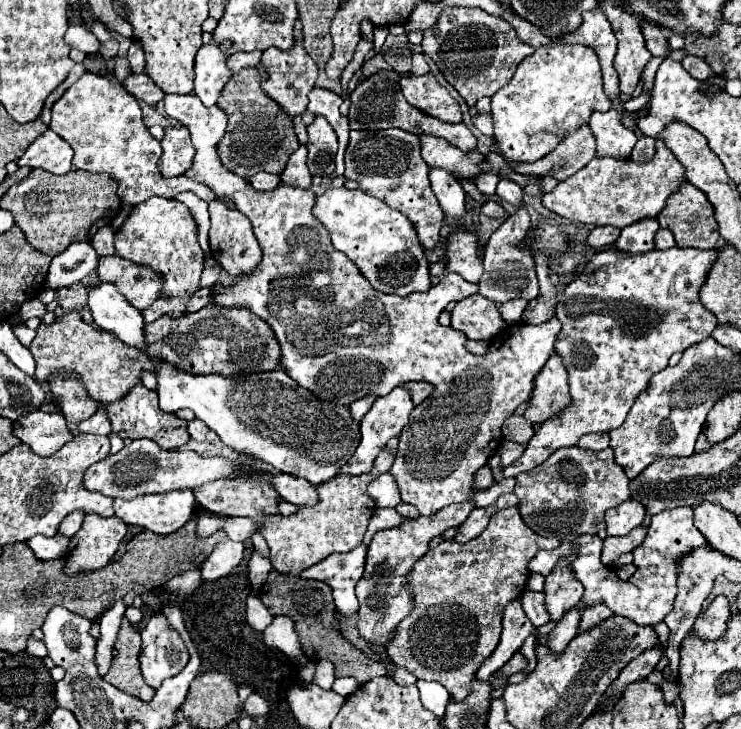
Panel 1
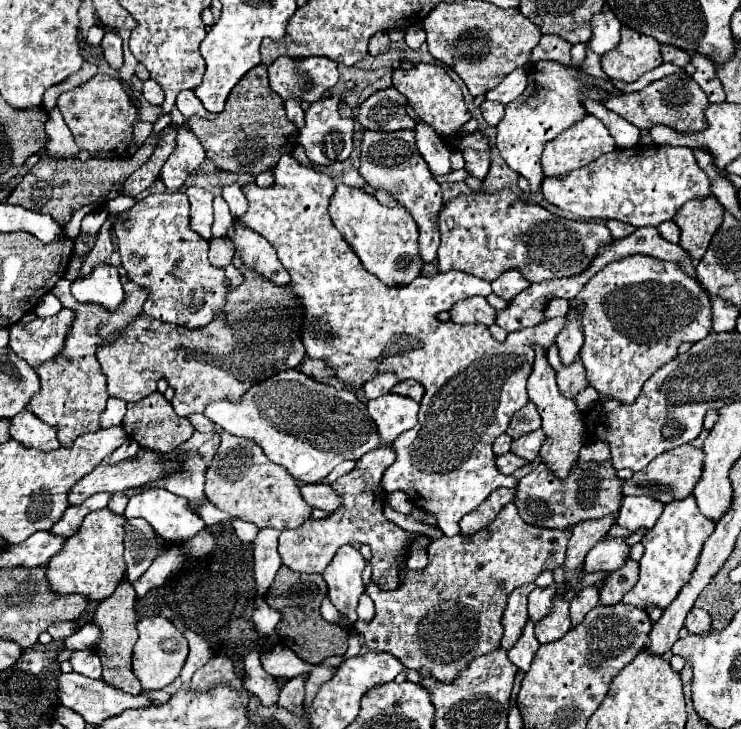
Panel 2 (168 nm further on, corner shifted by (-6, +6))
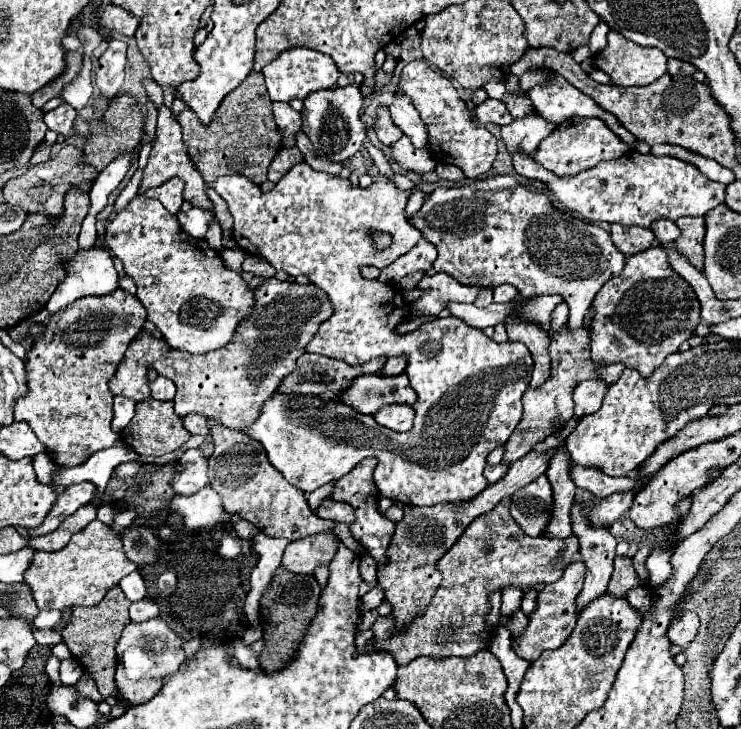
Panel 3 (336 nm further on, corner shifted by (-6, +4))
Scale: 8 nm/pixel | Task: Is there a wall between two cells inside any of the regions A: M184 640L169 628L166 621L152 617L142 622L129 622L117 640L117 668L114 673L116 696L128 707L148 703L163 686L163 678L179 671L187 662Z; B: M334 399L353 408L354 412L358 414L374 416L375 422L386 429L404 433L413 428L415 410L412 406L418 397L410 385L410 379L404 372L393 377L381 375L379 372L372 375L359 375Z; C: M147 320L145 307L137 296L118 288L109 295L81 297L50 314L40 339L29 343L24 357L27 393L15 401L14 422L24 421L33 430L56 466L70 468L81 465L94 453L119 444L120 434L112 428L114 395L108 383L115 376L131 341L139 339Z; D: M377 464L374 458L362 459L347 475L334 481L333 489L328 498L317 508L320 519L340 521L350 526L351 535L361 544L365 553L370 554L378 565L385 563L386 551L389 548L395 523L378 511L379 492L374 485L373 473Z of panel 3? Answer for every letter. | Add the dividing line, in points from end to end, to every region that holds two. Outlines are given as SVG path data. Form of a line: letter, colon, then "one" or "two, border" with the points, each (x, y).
A: one
B: two, border (411, 406), (409, 404), (387, 404), (375, 416)
C: one
D: two, border (328, 498), (346, 502), (352, 508), (354, 520), (351, 525)

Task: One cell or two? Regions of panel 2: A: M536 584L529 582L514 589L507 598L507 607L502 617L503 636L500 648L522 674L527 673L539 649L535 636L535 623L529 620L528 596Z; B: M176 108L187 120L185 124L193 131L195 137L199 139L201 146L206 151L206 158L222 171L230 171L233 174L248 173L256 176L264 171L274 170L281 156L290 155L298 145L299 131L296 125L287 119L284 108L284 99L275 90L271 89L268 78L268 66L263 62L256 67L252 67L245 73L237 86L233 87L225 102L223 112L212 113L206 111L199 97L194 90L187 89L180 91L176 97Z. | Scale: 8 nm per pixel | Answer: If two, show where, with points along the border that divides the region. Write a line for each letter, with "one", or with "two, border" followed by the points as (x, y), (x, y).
A: two, border (530, 620), (524, 625), (516, 643), (506, 652)
B: two, border (220, 113), (213, 119), (205, 119), (194, 115), (187, 120)

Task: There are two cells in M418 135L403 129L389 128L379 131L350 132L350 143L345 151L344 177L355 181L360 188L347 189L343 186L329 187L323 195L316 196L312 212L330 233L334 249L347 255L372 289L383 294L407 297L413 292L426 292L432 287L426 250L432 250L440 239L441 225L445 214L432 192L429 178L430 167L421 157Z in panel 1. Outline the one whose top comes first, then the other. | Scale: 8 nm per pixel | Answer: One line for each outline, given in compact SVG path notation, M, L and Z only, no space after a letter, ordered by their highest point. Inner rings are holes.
M389 128L379 131L350 132L350 143L345 151L344 177L359 184L367 195L383 201L411 221L423 250L432 250L440 239L445 214L432 192L429 178L430 167L421 157L418 135L403 129Z
M345 186L329 187L323 195L316 196L312 212L330 233L334 249L355 263L372 289L405 298L413 292L426 292L432 287L426 250L420 245L411 221L403 213L392 210L360 188L351 190Z

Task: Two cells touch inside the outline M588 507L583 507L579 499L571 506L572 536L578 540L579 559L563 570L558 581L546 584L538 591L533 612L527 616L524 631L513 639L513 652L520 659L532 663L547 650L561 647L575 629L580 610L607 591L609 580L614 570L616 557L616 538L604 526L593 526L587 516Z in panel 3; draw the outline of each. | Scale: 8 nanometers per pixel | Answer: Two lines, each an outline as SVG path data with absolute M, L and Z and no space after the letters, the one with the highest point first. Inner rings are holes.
M579 499L573 502L571 506L571 524L572 536L578 540L579 559L585 563L586 575L584 577L584 585L576 597L577 607L579 610L589 605L590 601L594 601L597 597L603 595L607 591L609 580L614 570L614 560L616 557L615 547L617 545L616 538L604 526L593 526L589 522L587 516L588 507L583 507Z
M580 559L569 564L563 570L563 575L558 581L546 584L538 591L537 602L533 612L527 616L528 622L524 631L513 639L513 652L520 659L532 663L547 650L555 650L561 647L575 629L580 610L577 607L576 597L581 592L586 575L585 563Z

